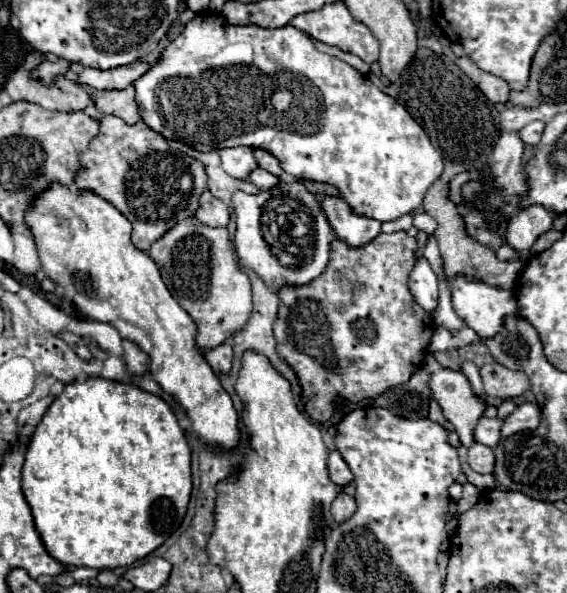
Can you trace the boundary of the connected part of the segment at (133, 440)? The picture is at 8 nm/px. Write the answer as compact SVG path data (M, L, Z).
M89 378L85 382L65 384L63 392L57 394L55 400L51 402L51 406L47 408L43 420L39 422L39 426L35 428L35 432L27 444L21 486L23 486L23 494L29 502L29 506L31 506L37 532L41 534L41 540L43 540L47 552L57 562L61 562L65 566L73 566L73 568L87 566L87 568L97 568L97 570L131 566L133 562L145 558L155 548L159 548L167 540L167 536L171 536L171 532L179 528L179 524L185 516L187 504L189 504L189 496L191 496L191 450L189 450L189 444L185 440L185 434L183 434L173 410L169 408L169 404L163 398L159 398L151 392L145 392L133 384L105 380L105 378Z

